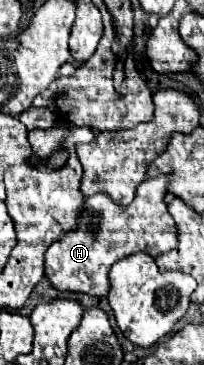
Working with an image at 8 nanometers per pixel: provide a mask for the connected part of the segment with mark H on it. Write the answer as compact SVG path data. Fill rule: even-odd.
M169 176L143 180L129 206L117 206L107 194L95 194L85 200L85 210L79 218L79 230L67 232L59 242L51 244L45 252L45 276L59 292L79 292L103 298L109 294L109 270L111 266L135 252L145 252L157 258L177 248L177 228L167 212L167 182ZM89 216L97 218L97 232L89 228Z

